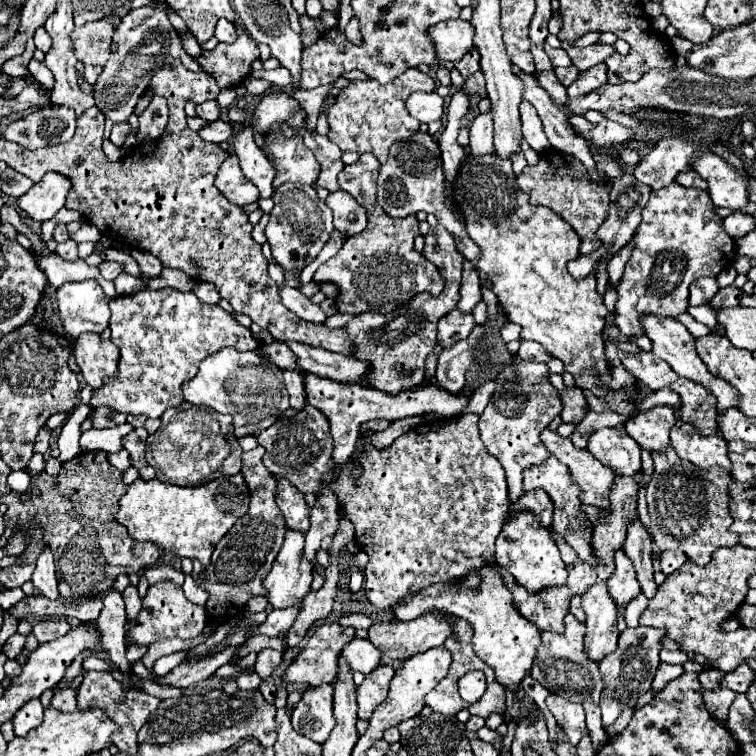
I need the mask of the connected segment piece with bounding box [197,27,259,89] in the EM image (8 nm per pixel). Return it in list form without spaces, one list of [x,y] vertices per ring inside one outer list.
[[[237,27],[237,41],[233,45],[217,43],[213,51],[203,51],[197,63],[203,71],[215,77],[221,89],[235,87],[251,75],[251,63],[259,59],[259,49],[247,31]]]

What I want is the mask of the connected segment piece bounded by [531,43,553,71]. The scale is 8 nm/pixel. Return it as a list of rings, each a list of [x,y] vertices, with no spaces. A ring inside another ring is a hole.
[[[531,45],[531,53],[533,53],[533,59],[535,59],[535,67],[537,71],[547,71],[547,69],[553,69],[551,61],[547,61],[547,53],[543,51],[543,45]]]

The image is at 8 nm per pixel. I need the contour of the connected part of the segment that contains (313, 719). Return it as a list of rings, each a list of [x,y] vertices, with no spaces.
[[[321,685],[313,691],[305,691],[303,699],[295,705],[291,723],[299,735],[305,735],[323,745],[335,727],[333,687]]]

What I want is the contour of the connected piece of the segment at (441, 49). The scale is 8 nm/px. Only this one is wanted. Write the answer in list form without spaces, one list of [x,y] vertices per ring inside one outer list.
[[[445,21],[427,29],[431,43],[435,45],[437,61],[459,61],[469,49],[473,49],[473,29],[469,21]]]

